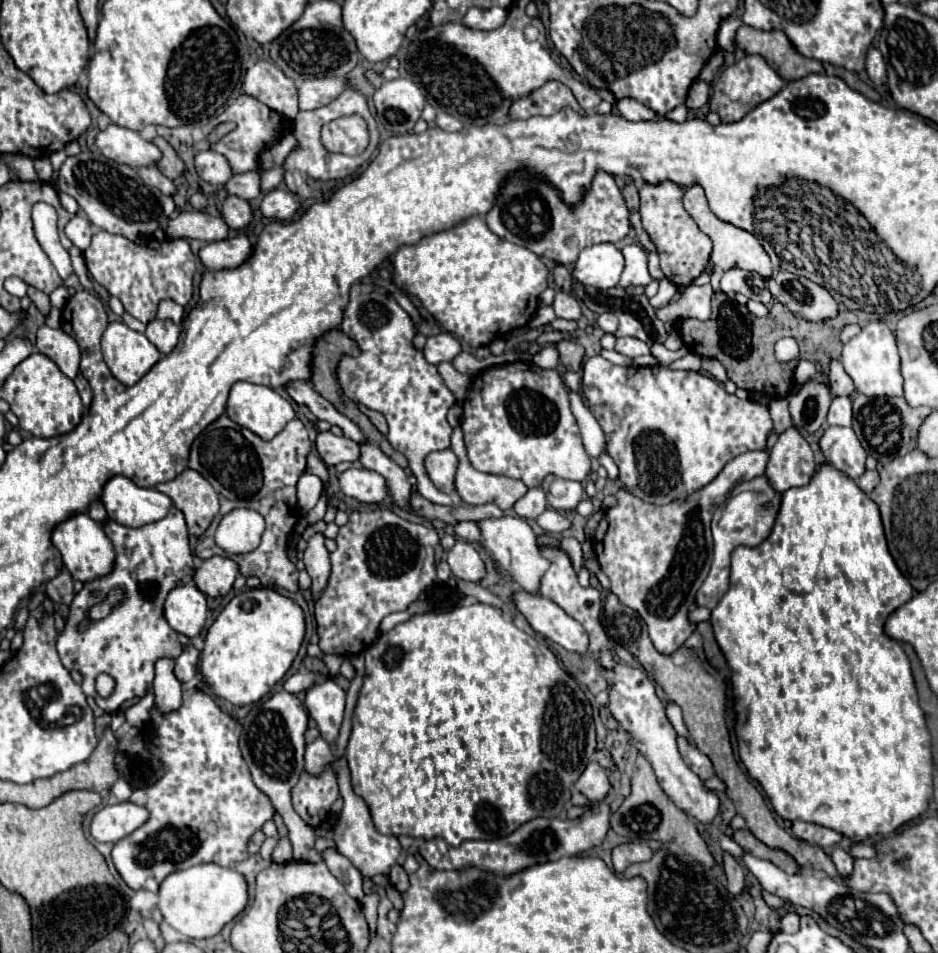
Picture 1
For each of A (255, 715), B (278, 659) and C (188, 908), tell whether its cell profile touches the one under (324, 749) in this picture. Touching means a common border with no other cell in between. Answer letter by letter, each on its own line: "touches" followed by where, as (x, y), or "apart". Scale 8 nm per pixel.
A: touches (304, 756)
B: apart
C: apart

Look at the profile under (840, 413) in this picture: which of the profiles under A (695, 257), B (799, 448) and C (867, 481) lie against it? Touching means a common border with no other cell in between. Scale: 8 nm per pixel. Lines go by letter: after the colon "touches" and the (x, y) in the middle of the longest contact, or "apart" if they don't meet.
A: apart
B: apart
C: apart

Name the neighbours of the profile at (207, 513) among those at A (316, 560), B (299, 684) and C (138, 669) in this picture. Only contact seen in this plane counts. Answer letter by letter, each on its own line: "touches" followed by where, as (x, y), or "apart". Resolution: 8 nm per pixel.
A: apart
B: apart
C: touches (184, 518)

